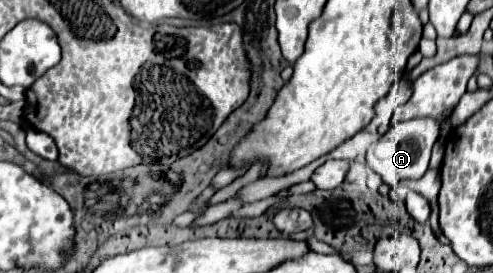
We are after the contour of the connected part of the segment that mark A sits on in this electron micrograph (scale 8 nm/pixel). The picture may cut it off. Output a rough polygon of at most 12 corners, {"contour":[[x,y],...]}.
{"contour":[[449,110],[393,124],[367,150],[389,186],[417,180]]}

